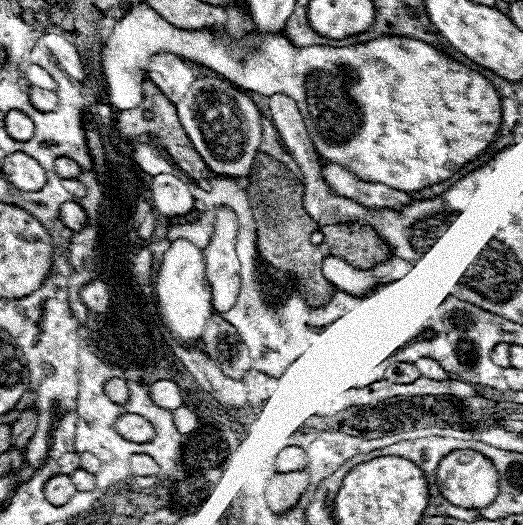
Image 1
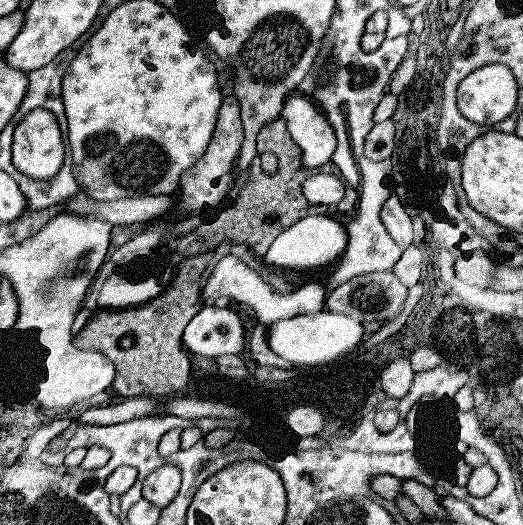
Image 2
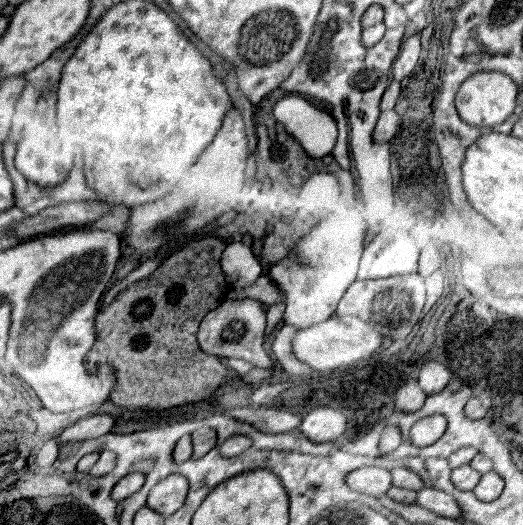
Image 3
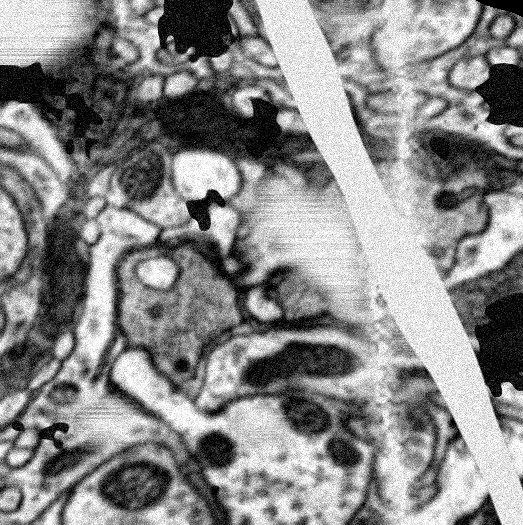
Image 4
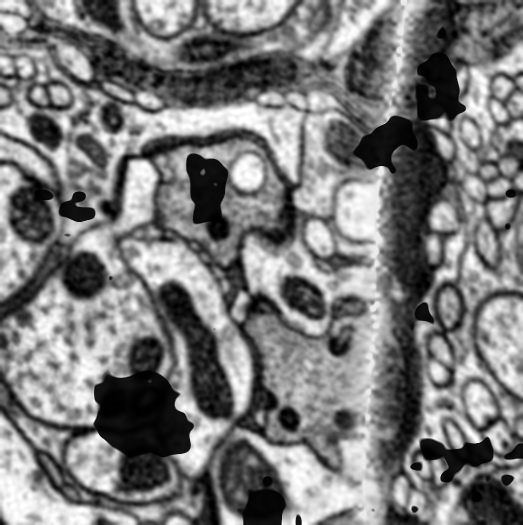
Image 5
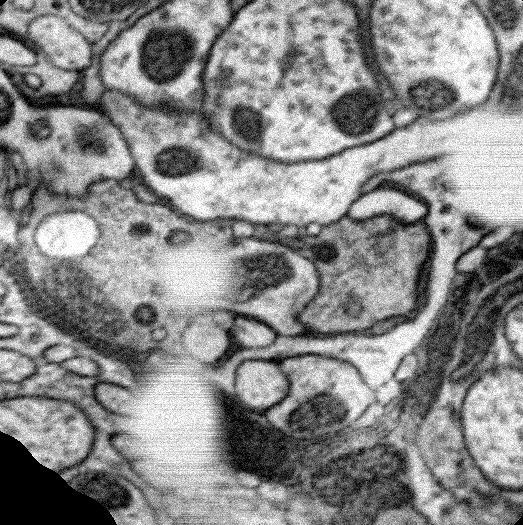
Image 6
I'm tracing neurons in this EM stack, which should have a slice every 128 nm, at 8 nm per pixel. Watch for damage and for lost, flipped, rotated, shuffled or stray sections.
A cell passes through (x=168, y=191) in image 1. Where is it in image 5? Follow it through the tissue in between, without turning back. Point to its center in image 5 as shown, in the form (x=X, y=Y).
(x=281, y=270)

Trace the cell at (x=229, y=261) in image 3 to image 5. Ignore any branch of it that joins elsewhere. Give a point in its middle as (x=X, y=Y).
(x=240, y=309)

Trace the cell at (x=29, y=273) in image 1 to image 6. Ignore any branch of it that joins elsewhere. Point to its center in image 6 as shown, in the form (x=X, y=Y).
(x=35, y=437)

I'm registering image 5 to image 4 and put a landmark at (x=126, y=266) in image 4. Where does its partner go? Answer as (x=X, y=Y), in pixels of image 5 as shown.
(x=245, y=149)

